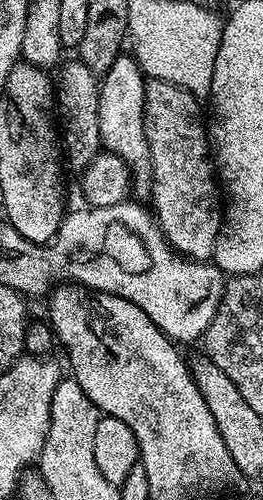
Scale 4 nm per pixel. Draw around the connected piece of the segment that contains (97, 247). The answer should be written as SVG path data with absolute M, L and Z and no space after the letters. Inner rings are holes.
M124 200L112 206L68 209L50 244L25 240L23 246L19 246L19 258L23 258L19 266L23 266L27 296L46 295L60 280L70 280L88 290L121 296L137 304L176 344L198 343L213 316L217 316L225 275L214 264L180 257L163 237L154 213L147 211L146 214L134 204Z

